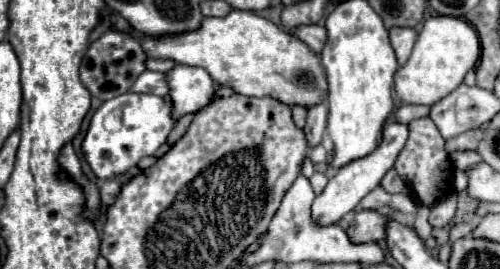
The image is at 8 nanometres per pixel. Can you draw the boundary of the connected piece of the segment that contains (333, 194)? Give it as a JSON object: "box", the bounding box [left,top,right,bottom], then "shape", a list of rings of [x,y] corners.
{"box":[313,123,409,225],"shape":[[[387,123],[383,127],[383,135],[381,135],[381,143],[379,147],[369,153],[367,157],[361,157],[361,159],[355,159],[351,163],[347,163],[345,167],[341,167],[327,183],[325,191],[321,195],[315,197],[313,201],[313,219],[319,223],[319,225],[333,225],[337,223],[343,215],[347,215],[349,211],[355,209],[355,205],[369,193],[373,191],[383,175],[393,167],[397,155],[401,153],[401,149],[405,147],[407,143],[407,137],[409,137],[409,131],[407,131],[407,125],[399,125],[399,123]]]}

